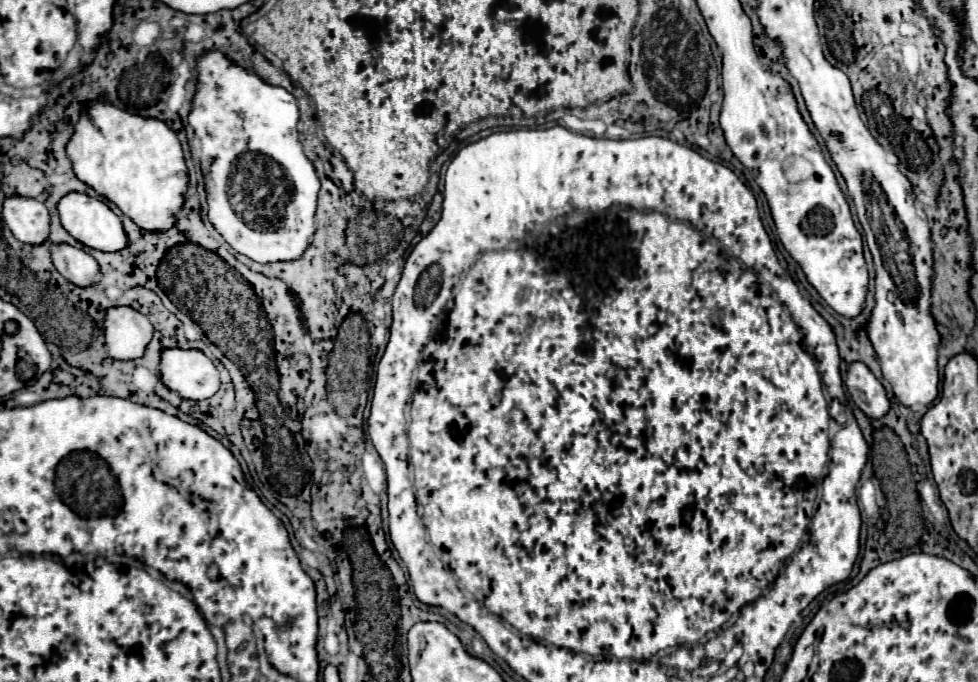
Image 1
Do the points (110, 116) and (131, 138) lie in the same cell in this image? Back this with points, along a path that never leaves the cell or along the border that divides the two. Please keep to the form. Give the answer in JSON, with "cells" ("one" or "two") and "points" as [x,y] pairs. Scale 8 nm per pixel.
{"cells":"one","points":[[116,130]]}

